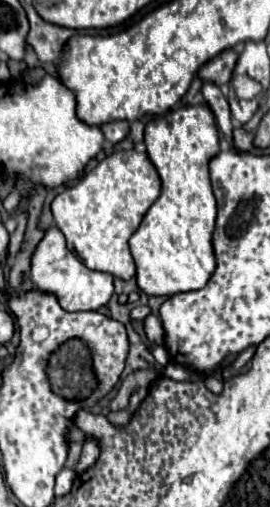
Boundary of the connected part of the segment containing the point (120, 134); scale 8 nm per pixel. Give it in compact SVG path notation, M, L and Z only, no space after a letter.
M109 121L109 123L101 125L101 131L103 131L103 135L105 135L107 141L119 143L121 139L127 137L127 133L129 133L129 123L127 123L127 121Z

